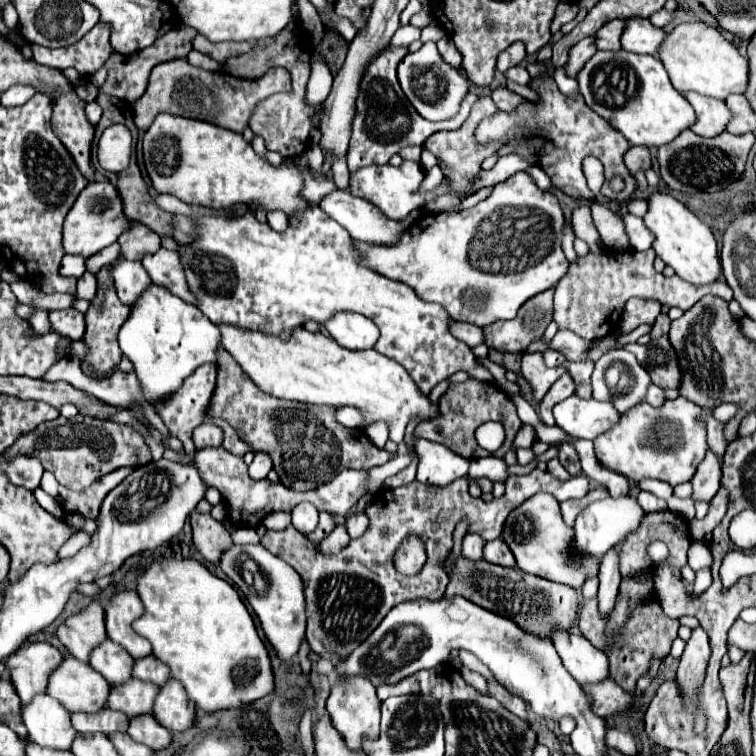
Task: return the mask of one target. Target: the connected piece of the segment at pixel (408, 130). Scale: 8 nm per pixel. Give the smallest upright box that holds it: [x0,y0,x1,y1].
[347,47,479,173]

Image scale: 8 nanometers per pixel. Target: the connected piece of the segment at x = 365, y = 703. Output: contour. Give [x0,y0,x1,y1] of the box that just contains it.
[327,677,381,751]

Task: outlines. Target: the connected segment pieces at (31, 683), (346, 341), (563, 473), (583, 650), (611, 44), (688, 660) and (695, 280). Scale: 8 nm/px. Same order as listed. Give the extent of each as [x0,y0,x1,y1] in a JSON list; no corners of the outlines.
[[5,641,63,705],[323,311,379,351],[547,458,571,480],[551,629,609,683],[595,19,625,51],[677,627,711,709],[643,191,721,285]]

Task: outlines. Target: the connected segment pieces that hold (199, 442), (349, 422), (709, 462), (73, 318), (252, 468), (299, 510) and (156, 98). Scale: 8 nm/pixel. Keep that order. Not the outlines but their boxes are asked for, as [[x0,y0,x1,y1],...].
[[193,423,223,449],[337,407,365,427],[691,451,721,503],[49,309,85,341],[249,453,273,479],[293,503,319,533],[133,57,291,133]]

